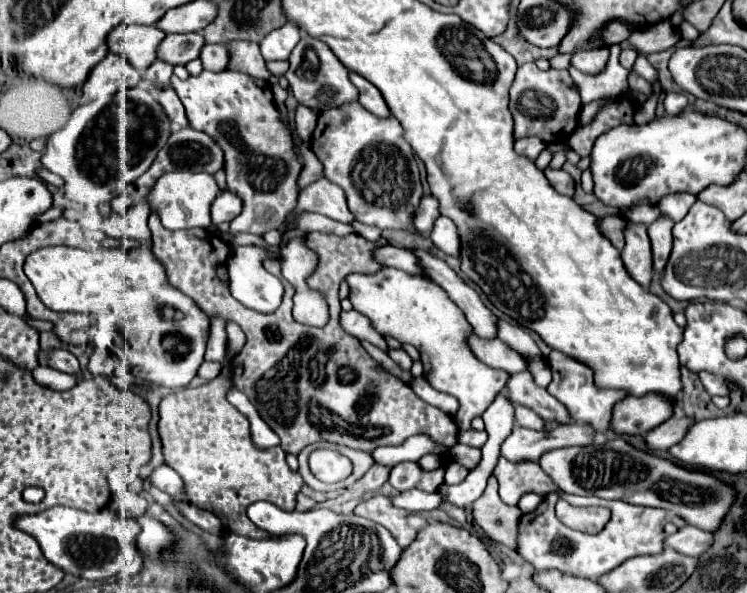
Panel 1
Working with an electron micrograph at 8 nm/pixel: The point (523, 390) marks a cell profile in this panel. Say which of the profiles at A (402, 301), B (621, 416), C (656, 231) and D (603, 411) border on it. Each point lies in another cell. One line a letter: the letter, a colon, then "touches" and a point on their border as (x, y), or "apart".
A: touches (506, 383)
B: apart
C: apart
D: touches (562, 403)

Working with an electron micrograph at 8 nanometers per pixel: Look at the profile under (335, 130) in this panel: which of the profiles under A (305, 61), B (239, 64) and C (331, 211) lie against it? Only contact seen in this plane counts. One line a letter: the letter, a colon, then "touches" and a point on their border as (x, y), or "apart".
A: touches (339, 107)
B: apart
C: touches (344, 195)

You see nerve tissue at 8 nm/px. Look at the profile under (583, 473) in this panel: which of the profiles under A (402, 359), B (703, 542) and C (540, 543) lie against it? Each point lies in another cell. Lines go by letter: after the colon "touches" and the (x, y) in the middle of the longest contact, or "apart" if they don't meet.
A: apart
B: touches (699, 527)
C: touches (639, 505)

